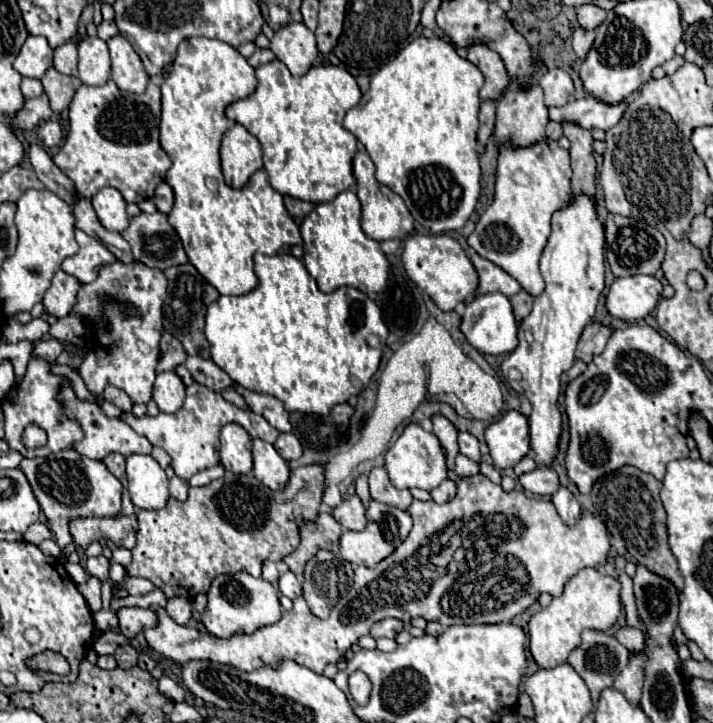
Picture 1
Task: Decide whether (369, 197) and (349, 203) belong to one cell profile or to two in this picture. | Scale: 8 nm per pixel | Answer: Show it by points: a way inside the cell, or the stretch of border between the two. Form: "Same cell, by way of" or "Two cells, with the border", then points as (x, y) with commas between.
Two cells, with the border (356, 189), (358, 199), (360, 199), (361, 206), (363, 206), (361, 216), (362, 231), (368, 237), (374, 239), (374, 241), (381, 242)

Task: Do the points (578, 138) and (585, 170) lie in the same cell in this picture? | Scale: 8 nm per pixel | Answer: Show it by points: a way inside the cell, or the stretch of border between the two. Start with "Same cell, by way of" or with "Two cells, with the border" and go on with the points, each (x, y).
Same cell, by way of (584, 154)

